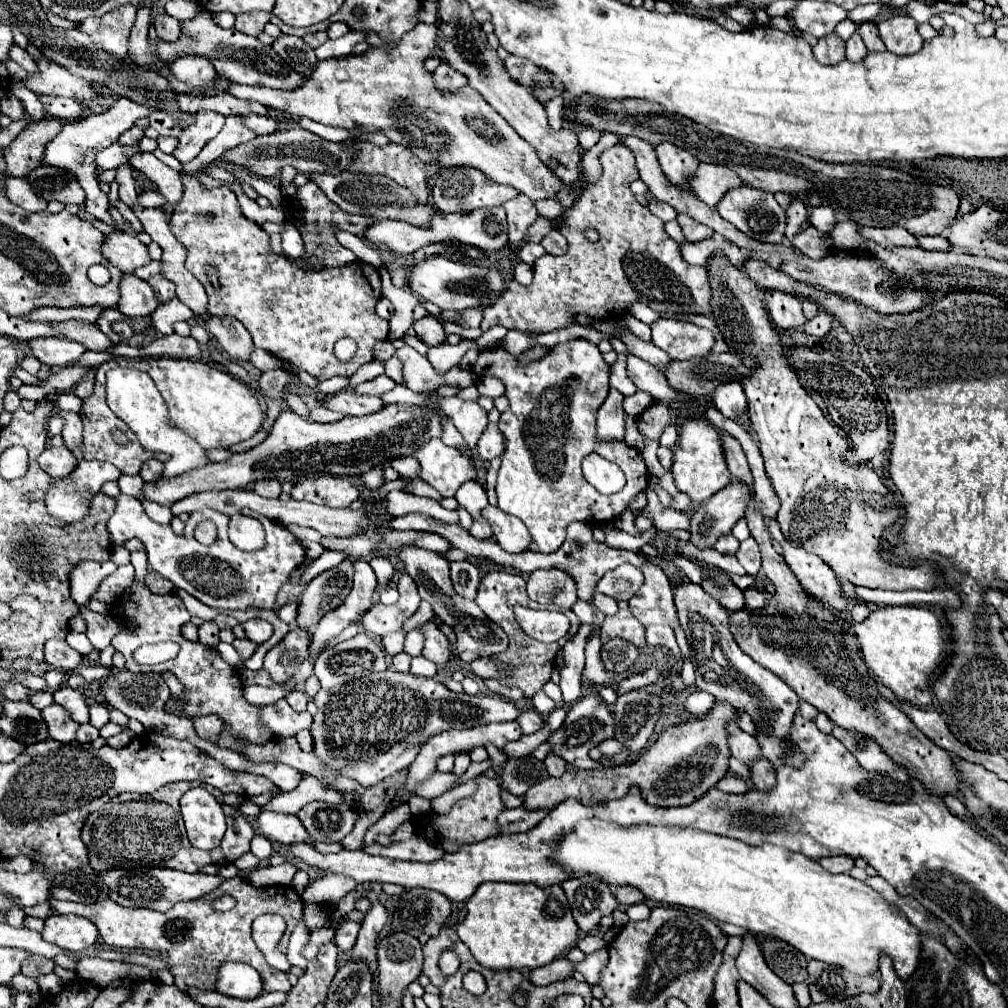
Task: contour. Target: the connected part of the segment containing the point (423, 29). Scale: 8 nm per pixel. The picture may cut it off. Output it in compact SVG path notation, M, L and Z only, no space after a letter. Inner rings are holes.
M419 23L397 41L397 47L371 47L363 55L318 62L315 79L307 79L293 91L233 83L227 93L239 99L259 101L265 107L283 111L291 117L309 117L323 125L347 131L383 131L389 141L401 143L423 163L475 167L491 181L511 185L523 195L529 195L531 201L555 197L565 185L535 157L533 147L521 139L473 87L467 85L459 89L457 95L435 87L433 73L427 71L423 63L433 55L437 35L437 25Z

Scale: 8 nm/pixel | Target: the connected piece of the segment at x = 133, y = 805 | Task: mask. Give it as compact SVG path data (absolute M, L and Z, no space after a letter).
M179 781L179 783L169 783L167 787L161 787L159 791L151 795L121 793L119 797L113 797L107 805L103 805L99 811L91 813L85 819L85 825L81 831L81 839L87 845L89 867L93 871L169 867L169 869L179 869L185 873L197 873L203 865L209 865L209 863L227 865L227 863L233 863L237 857L241 857L245 851L249 851L249 841L255 835L255 831L247 823L245 815L237 807L225 805L223 793L219 789L205 783L195 783L195 785L201 785L203 789L211 791L223 805L223 811L227 817L227 833L219 847L215 847L213 851L201 851L189 843L183 821L181 821L179 799L193 785L191 781Z

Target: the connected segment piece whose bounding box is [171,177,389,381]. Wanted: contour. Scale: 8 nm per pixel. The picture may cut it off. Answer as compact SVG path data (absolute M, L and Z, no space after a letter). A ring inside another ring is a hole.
M187 177L183 199L175 207L175 213L171 217L171 231L187 249L185 267L201 281L209 295L209 311L213 315L231 315L239 319L251 333L255 347L293 363L297 369L307 371L315 379L325 381L335 375L351 377L363 363L369 363L373 359L373 345L377 341L387 339L389 323L375 313L375 303L381 297L381 277L375 267L361 261L353 261L345 267L311 269L301 267L285 255L277 255L269 245L269 235L259 225L241 215L239 201L231 189L219 187L205 191L195 179ZM207 265L213 265L217 269L219 289L215 289L205 277ZM343 337L351 337L359 345L357 355L351 363L341 363L333 355L333 345Z

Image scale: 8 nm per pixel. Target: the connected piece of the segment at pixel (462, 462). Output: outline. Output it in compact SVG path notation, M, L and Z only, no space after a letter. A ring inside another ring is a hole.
M431 439L419 447L413 457L421 465L419 477L435 487L443 497L453 497L465 481L477 479L477 471L471 467L471 461L457 449L447 447L441 439Z

